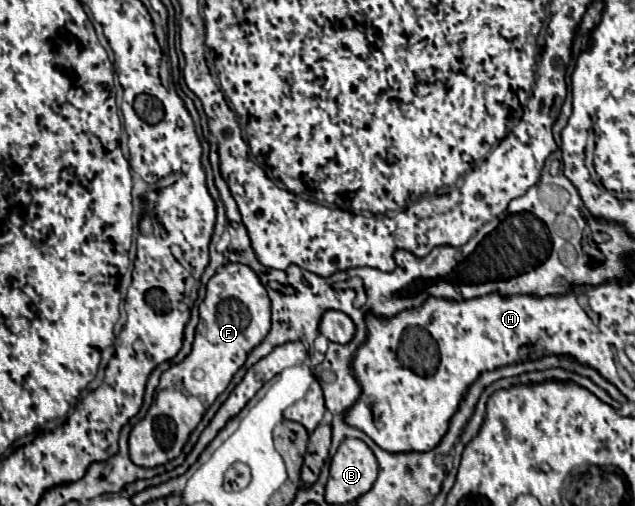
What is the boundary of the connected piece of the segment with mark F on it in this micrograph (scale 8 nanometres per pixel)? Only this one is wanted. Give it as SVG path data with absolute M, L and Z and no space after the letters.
M226 264L216 272L200 304L200 324L190 356L170 366L156 388L154 402L144 420L130 432L130 460L142 468L156 468L178 458L204 412L226 390L248 354L270 332L270 298L258 276L244 264Z

